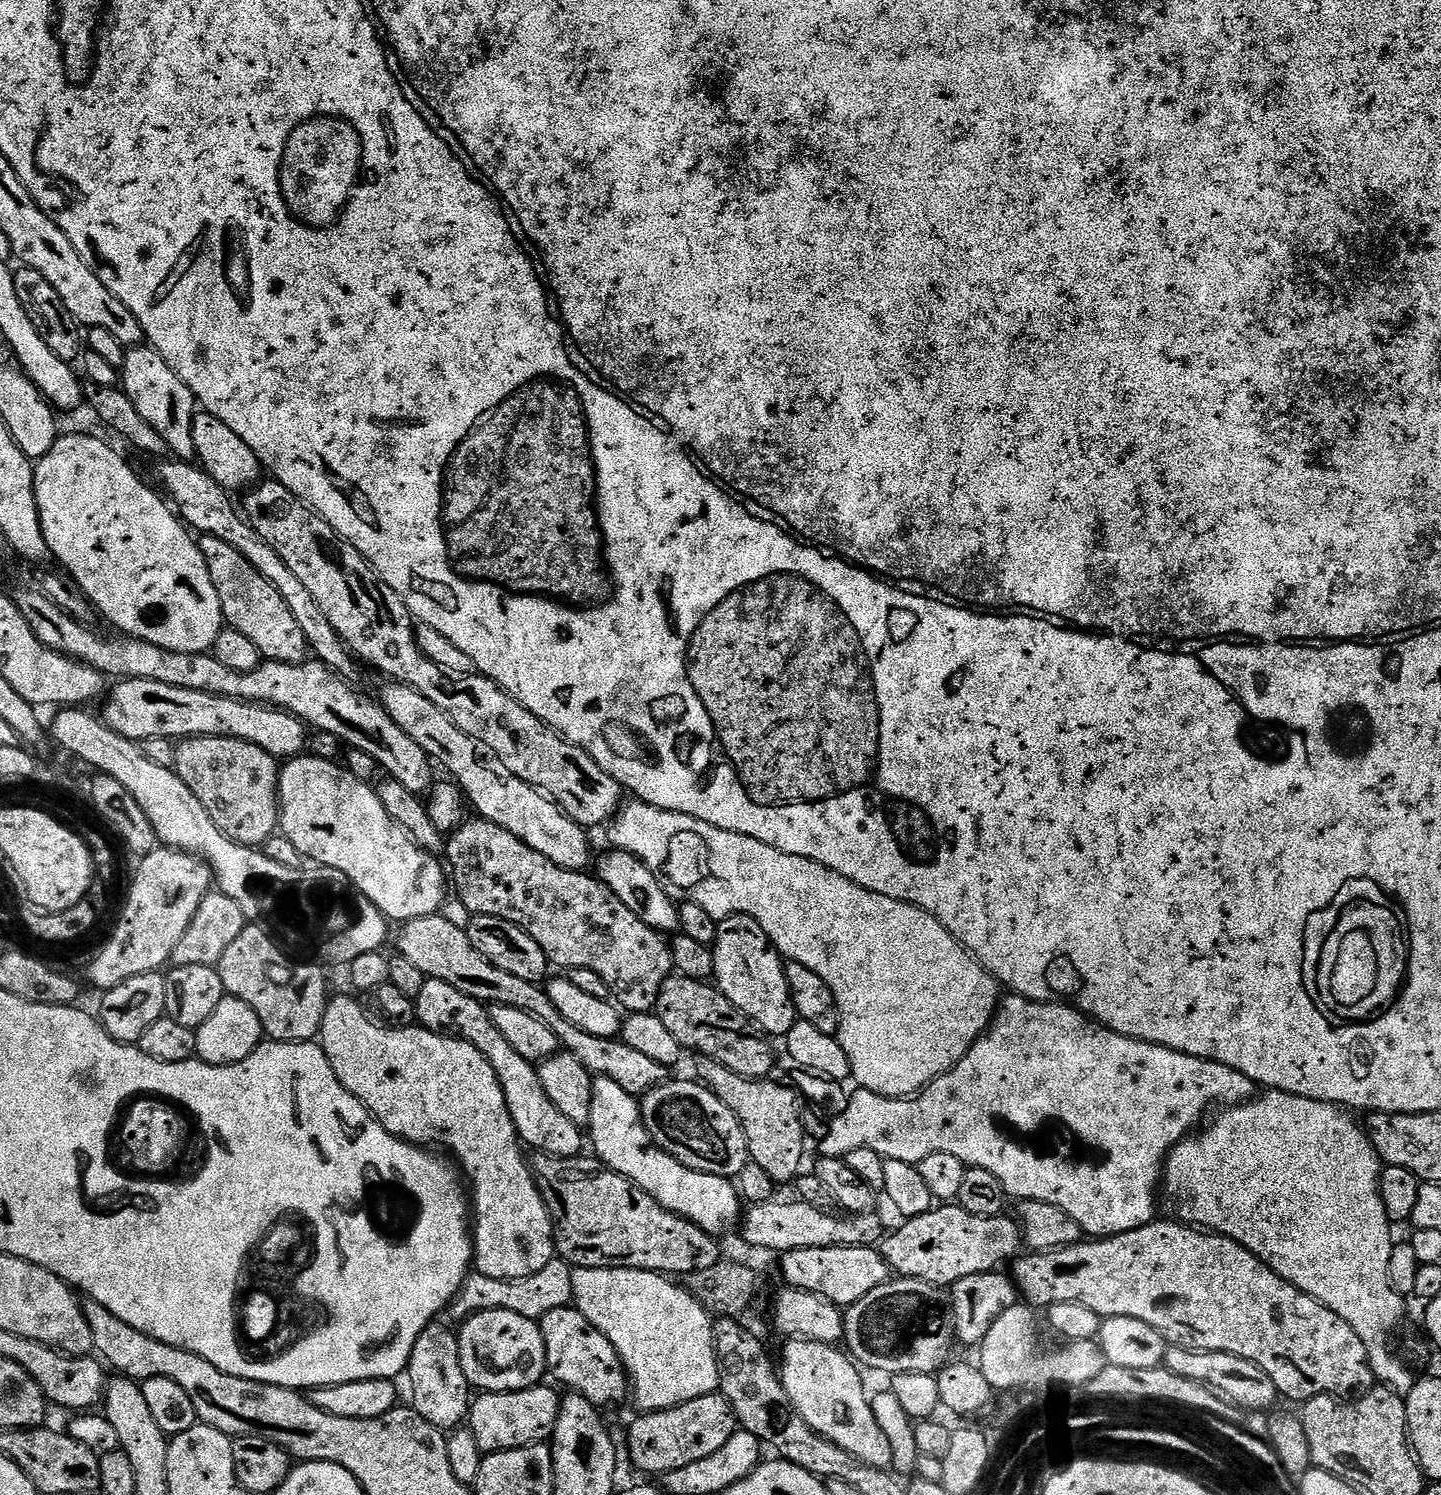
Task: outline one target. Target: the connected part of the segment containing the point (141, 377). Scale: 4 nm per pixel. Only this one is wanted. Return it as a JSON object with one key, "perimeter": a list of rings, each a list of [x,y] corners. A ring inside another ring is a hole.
{"perimeter":[[[132,346],[125,351],[124,366],[122,369],[122,387],[125,394],[134,402],[134,410],[162,434],[162,442],[166,442],[169,453],[177,460],[196,460],[194,450],[194,418],[198,411],[198,405],[194,394],[166,366],[166,362],[152,349],[151,346]]]}

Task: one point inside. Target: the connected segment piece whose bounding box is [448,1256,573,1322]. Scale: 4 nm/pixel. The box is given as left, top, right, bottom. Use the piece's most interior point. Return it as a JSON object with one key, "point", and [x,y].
{"point":[552,1288]}

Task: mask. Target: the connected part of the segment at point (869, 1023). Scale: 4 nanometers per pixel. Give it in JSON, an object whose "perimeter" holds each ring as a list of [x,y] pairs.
{"perimeter":[[[639,802],[631,803],[625,803],[622,811],[613,816],[607,825],[608,840],[612,843],[609,845],[613,849],[634,854],[650,871],[663,877],[673,889],[676,887],[678,891],[685,892],[688,895],[685,897],[691,903],[702,906],[702,910],[706,910],[706,914],[710,914],[710,918],[714,918],[717,922],[733,914],[754,918],[762,926],[762,930],[766,930],[770,942],[779,950],[785,961],[802,962],[802,966],[814,970],[814,974],[818,974],[818,978],[822,978],[822,982],[826,982],[826,986],[830,986],[830,990],[834,994],[834,1002],[838,1006],[840,1015],[838,1039],[842,1050],[846,1050],[846,1058],[850,1058],[851,1079],[857,1080],[860,1083],[857,1085],[863,1091],[888,1096],[891,1100],[902,1100],[915,1096],[927,1084],[949,1072],[992,1023],[992,1017],[996,1015],[997,1007],[1002,999],[1001,985],[977,962],[975,956],[963,944],[958,943],[954,934],[950,934],[950,930],[946,930],[946,926],[942,926],[942,922],[938,922],[938,918],[934,918],[926,910],[913,904],[898,902],[894,898],[886,898],[886,894],[874,894],[870,890],[850,882],[850,878],[844,878],[842,874],[814,862],[810,858],[782,854],[782,850],[774,850],[774,846],[766,846],[766,842],[758,842],[758,838],[718,830],[698,818],[662,810],[658,806]]]}

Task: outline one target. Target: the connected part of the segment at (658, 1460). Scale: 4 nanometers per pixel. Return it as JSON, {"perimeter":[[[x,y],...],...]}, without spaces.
{"perimeter":[[[719,1391],[706,1394],[702,1398],[694,1398],[690,1402],[682,1402],[673,1408],[646,1412],[637,1417],[628,1428],[628,1456],[638,1471],[649,1472],[650,1475],[656,1476],[652,1478],[663,1477],[664,1473],[670,1470],[678,1470],[682,1466],[690,1466],[690,1462],[707,1458],[722,1446],[726,1446],[726,1442],[730,1442],[730,1438],[738,1430],[734,1410],[727,1398],[721,1396]]]}

